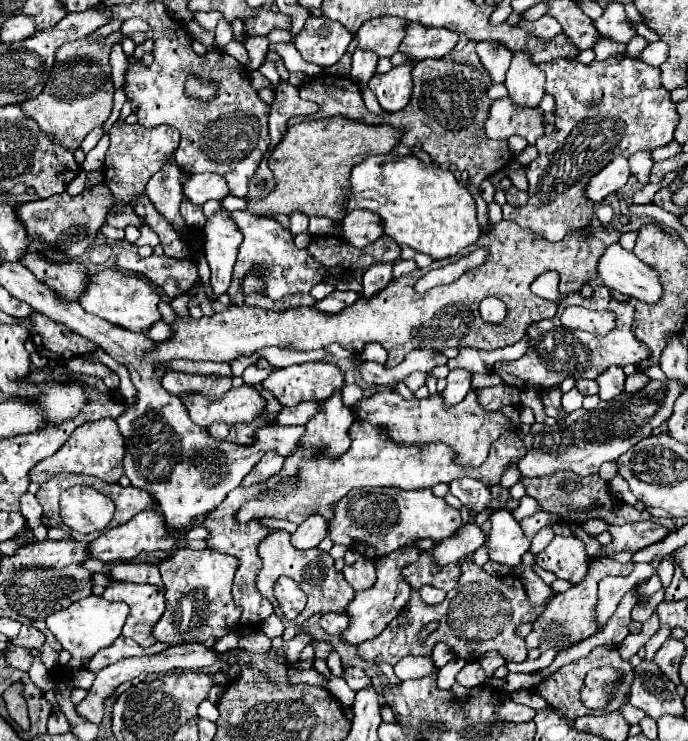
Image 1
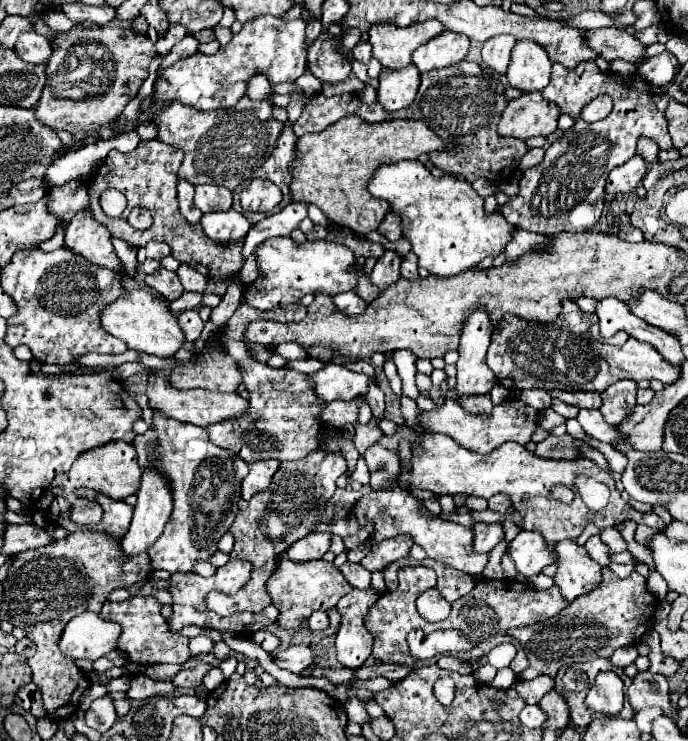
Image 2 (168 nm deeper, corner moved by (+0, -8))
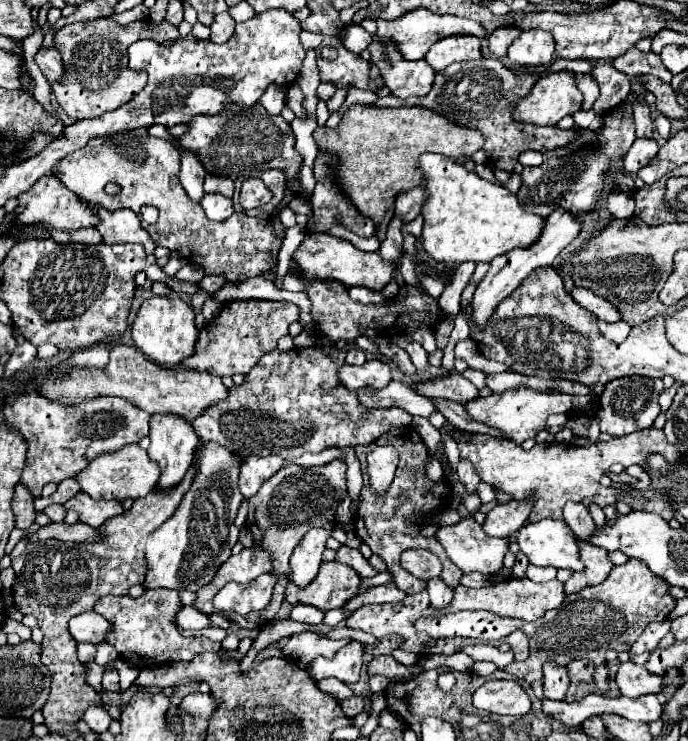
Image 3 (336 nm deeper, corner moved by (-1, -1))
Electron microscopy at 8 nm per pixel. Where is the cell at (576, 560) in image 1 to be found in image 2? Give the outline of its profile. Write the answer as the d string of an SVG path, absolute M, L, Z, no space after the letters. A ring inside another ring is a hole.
M563 540L555 550L561 554L555 584L561 588L565 600L571 602L601 584L601 566L593 562L589 554L585 554L585 548L575 540Z

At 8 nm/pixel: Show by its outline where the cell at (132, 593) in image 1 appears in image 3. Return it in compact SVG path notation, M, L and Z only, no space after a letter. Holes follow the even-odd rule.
M146 589L144 595L138 599L132 599L128 595L122 595L122 597L106 595L98 599L98 603L94 605L94 611L114 623L114 629L108 635L106 643L110 643L120 653L120 657L132 663L134 667L146 669L146 667L156 667L156 665L174 663L174 661L190 661L198 653L218 651L222 647L220 643L214 643L206 637L184 637L178 631L178 627L172 625L180 605L182 603L178 599L178 591Z

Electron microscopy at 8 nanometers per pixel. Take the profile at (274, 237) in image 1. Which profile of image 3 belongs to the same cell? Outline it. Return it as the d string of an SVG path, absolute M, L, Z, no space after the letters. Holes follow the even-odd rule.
M306 233L304 241L292 255L292 263L294 271L298 271L302 279L336 279L346 287L362 285L372 291L380 291L394 277L394 267L378 253L364 253L356 249L350 241L338 239L328 233Z

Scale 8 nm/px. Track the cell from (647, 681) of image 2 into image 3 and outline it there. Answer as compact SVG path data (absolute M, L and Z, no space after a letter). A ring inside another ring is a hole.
M628 661L622 663L616 673L616 683L622 691L622 695L636 699L650 693L662 693L664 679L662 675L650 675L650 671L644 671L644 667Z

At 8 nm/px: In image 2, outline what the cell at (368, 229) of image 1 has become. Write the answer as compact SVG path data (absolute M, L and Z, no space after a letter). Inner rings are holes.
M389 212L387 216L385 216L385 220L381 222L381 226L377 228L377 232L379 234L383 234L387 240L391 240L391 242L397 242L399 238L401 238L401 232L403 228L401 228L401 216L399 214L395 214L395 212Z

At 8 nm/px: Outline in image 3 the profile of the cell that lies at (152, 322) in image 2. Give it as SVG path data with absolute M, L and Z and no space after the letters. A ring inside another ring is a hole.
M148 297L142 301L134 321L132 321L132 341L134 345L154 363L176 367L182 359L194 353L194 343L198 339L198 329L194 325L194 311L190 303L180 297Z

